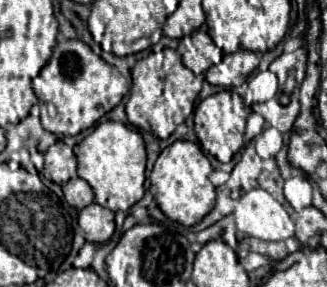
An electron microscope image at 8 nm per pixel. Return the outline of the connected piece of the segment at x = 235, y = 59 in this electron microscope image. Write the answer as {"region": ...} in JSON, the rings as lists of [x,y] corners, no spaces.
{"region":[[[238,50],[234,54],[226,54],[222,56],[220,64],[212,66],[206,72],[206,80],[222,88],[240,86],[248,78],[248,74],[259,65],[259,62],[257,53],[250,52],[250,50]]]}

